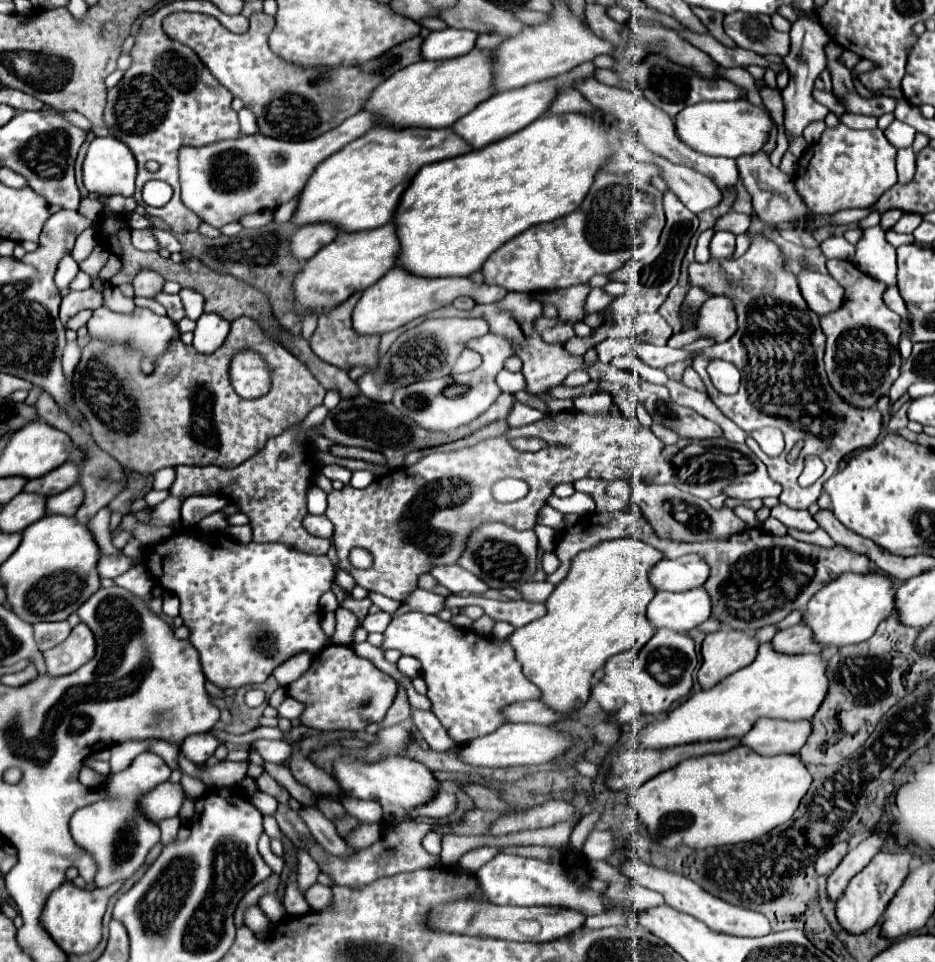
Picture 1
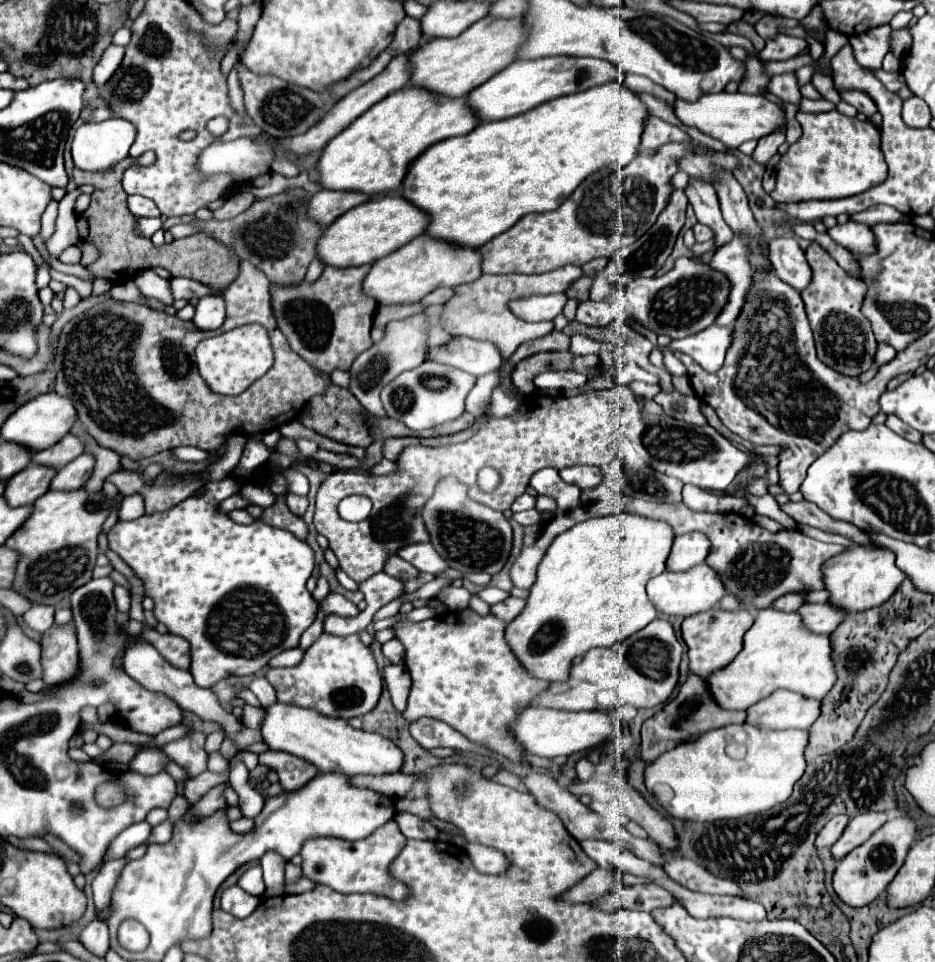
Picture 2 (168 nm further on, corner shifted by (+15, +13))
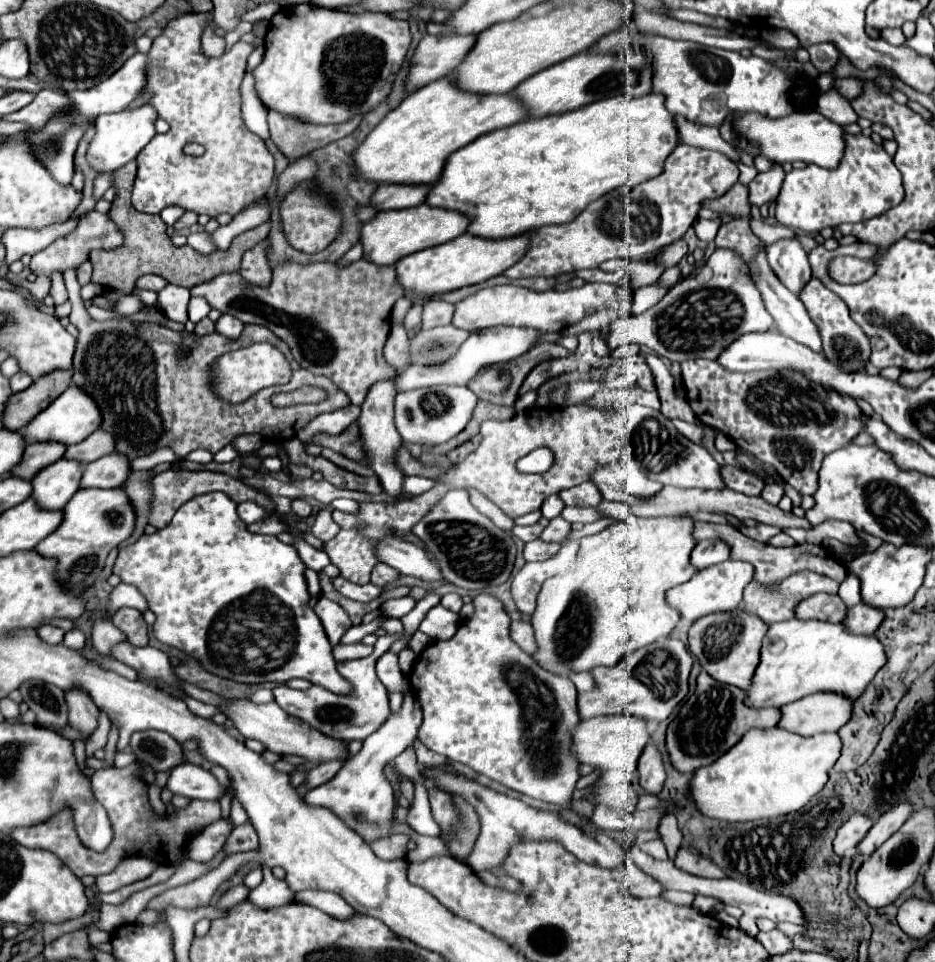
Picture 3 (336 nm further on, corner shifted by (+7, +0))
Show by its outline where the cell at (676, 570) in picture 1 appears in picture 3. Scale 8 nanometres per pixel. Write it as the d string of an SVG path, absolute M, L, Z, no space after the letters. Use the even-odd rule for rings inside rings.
M701 540L691 552L691 562L697 570L725 562L729 558L729 546L721 540Z

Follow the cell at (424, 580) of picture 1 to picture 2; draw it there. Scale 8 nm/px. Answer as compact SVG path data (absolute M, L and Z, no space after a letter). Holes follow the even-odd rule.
M393 555L389 561L385 561L385 569L383 573L397 577L397 579L415 579L417 577L417 569L413 569L413 565L409 565L407 561L403 561L401 557Z

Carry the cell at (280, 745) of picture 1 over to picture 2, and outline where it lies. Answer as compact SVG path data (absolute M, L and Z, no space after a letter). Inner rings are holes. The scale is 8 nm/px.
M131 639L131 641L127 643L125 651L123 651L123 669L125 669L125 673L127 673L131 679L135 679L137 683L141 683L145 689L155 691L155 693L163 693L163 695L167 695L169 699L177 701L177 705L179 705L181 709L193 711L193 713L197 713L201 719L217 721L217 723L221 723L221 725L223 725L227 731L231 731L231 733L241 729L241 721L239 721L235 715L227 713L227 711L219 705L219 701L217 701L217 697L213 695L211 689L197 689L197 685L195 685L191 673L185 671L185 669L173 667L167 659L161 657L161 653L159 653L151 643L147 643L147 641L133 641L133 639Z

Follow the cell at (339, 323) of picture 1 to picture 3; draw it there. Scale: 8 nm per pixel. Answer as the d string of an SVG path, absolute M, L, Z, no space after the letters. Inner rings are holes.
M357 260L345 268L337 268L331 262L317 262L299 266L285 262L273 270L273 280L269 288L257 288L247 284L239 272L215 276L211 282L203 282L191 288L191 296L201 296L207 304L223 314L233 314L241 322L255 322L273 330L287 346L291 348L293 358L301 368L311 374L329 378L339 386L353 404L361 404L369 386L373 382L391 378L395 368L391 368L383 358L383 344L391 332L391 308L403 296L401 286L397 284L395 266L373 266L367 260Z

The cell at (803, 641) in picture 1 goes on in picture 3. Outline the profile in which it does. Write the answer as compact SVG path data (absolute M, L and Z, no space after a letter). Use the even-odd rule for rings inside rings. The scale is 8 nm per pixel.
M857 604L847 610L847 616L843 618L841 624L851 634L873 634L877 630L877 626L881 624L883 616L885 616L883 610L871 608L867 604Z

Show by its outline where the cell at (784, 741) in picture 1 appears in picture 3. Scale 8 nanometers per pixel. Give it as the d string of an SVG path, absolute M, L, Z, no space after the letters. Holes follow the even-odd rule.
M833 692L811 694L797 702L785 704L781 708L781 722L777 726L803 736L837 732L849 720L851 704L853 700Z

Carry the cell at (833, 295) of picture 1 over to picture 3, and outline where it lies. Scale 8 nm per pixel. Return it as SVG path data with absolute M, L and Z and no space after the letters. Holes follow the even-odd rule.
M781 240L765 248L767 260L777 278L793 292L799 294L801 286L811 278L811 266L807 260L807 252L801 248L797 240Z

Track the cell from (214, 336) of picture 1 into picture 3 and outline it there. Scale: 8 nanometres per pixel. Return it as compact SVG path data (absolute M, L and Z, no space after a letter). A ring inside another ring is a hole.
M223 314L217 322L215 322L215 332L219 332L221 336L225 336L225 338L239 338L239 334L241 334L241 330L243 330L243 322L241 320L237 320L235 316L231 316L231 314Z

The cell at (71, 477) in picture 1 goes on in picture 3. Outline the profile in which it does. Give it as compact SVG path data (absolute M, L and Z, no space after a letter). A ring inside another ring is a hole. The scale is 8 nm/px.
M95 430L89 438L85 438L79 444L67 446L65 458L67 460L77 460L79 464L89 464L101 456L107 456L109 452L113 452L113 438L111 434L103 432L103 430Z

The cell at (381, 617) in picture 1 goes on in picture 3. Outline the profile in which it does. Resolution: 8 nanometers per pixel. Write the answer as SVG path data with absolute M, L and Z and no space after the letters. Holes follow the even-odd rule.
M325 596L319 598L319 602L317 602L317 606L313 610L319 614L329 642L333 646L337 646L339 640L343 638L343 634L353 626L351 618L343 612L343 608L339 604L335 604L333 600L327 600Z

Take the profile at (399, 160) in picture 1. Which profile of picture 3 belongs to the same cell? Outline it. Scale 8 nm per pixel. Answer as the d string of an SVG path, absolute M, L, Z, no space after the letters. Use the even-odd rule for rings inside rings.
M441 78L431 82L429 86L419 88L409 94L397 108L393 108L369 134L367 138L353 150L353 178L369 180L375 184L409 184L409 186L431 186L439 180L443 164L447 156L465 144L471 144L483 134L489 134L499 128L507 128L525 120L525 108L509 94L467 94L457 90L449 78Z

